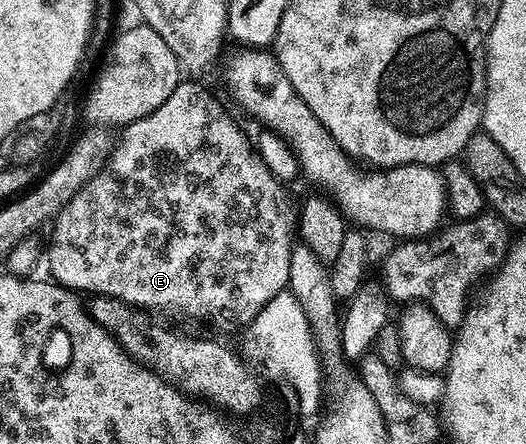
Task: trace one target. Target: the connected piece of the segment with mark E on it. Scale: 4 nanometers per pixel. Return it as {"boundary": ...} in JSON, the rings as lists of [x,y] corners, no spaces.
{"boundary":[[[180,81],[176,85],[176,89],[172,89],[172,97],[168,97],[168,101],[164,101],[164,105],[160,105],[160,109],[156,109],[148,117],[140,117],[134,123],[129,123],[125,126],[126,131],[120,135],[120,140],[114,148],[113,154],[110,155],[110,162],[105,169],[102,170],[98,176],[92,181],[88,181],[88,185],[84,185],[84,189],[80,189],[80,193],[76,197],[72,197],[72,201],[68,201],[68,205],[62,208],[62,212],[53,220],[52,228],[54,227],[54,240],[50,243],[50,271],[53,282],[69,289],[71,292],[79,293],[78,291],[87,291],[87,296],[93,297],[95,295],[106,295],[110,299],[118,299],[121,303],[128,303],[132,307],[145,309],[145,307],[159,307],[162,311],[175,311],[178,315],[187,315],[190,319],[199,319],[202,323],[211,323],[218,331],[234,331],[237,329],[245,329],[260,313],[268,301],[271,301],[277,294],[287,290],[290,286],[288,281],[288,257],[290,256],[290,249],[292,246],[292,238],[290,239],[290,231],[292,235],[292,227],[286,224],[286,215],[282,212],[282,207],[278,204],[278,187],[280,187],[279,180],[275,179],[270,174],[270,170],[266,168],[266,164],[262,162],[261,158],[255,153],[255,150],[250,147],[243,135],[243,133],[230,120],[229,115],[225,109],[222,108],[221,103],[208,91],[205,91],[198,83],[186,83]]]}

